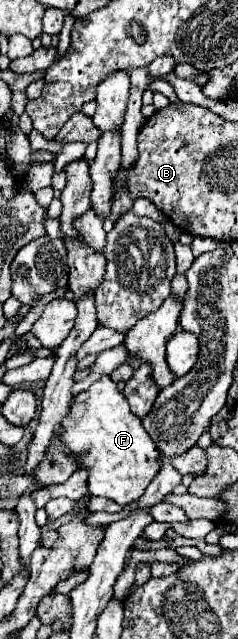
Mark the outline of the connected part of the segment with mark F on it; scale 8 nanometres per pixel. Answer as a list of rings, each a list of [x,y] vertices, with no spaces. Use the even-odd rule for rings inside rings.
[[[102,377],[88,391],[72,399],[70,413],[62,421],[60,431],[60,449],[80,457],[82,469],[88,471],[90,495],[94,497],[106,497],[118,505],[134,503],[144,495],[148,483],[160,469],[160,449],[146,435],[142,421],[130,411],[126,397],[110,377]]]

